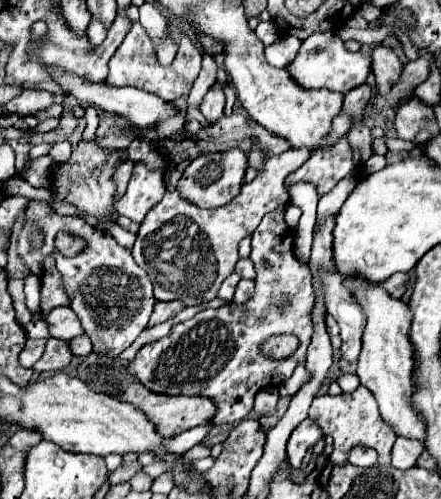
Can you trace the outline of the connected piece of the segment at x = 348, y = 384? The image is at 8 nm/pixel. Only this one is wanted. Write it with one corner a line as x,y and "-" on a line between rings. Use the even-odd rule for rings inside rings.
356,373
340,375
340,377
338,377
338,383
340,383
340,387
342,387
342,391
344,391
344,393
352,393
352,391
360,385
360,381
358,381
358,375
356,375

